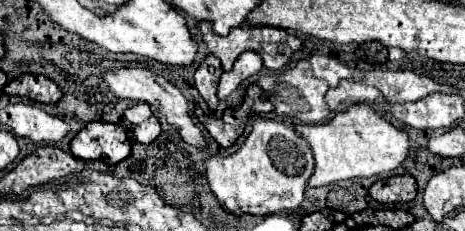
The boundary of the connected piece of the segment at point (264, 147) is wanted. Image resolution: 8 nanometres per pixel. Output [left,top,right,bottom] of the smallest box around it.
[206,118,314,214]

